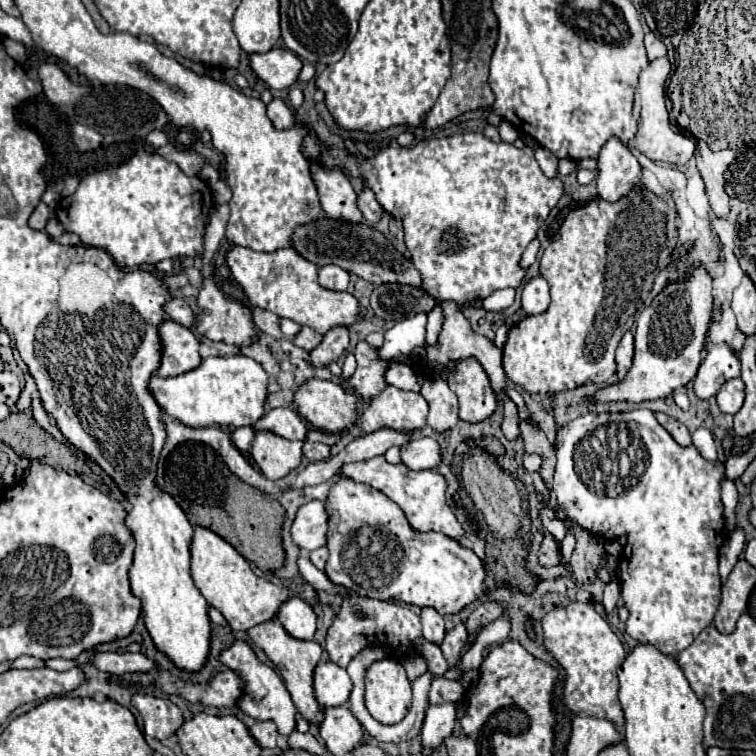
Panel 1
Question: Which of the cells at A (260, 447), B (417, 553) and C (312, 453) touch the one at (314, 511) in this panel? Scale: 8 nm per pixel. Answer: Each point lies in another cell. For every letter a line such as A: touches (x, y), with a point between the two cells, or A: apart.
A: apart
B: touches (327, 522)
C: apart

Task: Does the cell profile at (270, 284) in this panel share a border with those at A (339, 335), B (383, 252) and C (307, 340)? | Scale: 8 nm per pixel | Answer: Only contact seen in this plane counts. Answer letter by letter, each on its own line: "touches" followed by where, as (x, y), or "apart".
A: touches (336, 327)
B: touches (304, 257)
C: touches (313, 329)

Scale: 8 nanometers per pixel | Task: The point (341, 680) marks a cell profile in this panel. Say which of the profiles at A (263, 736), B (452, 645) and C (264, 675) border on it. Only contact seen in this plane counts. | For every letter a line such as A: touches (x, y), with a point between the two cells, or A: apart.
A: apart
B: apart
C: apart

